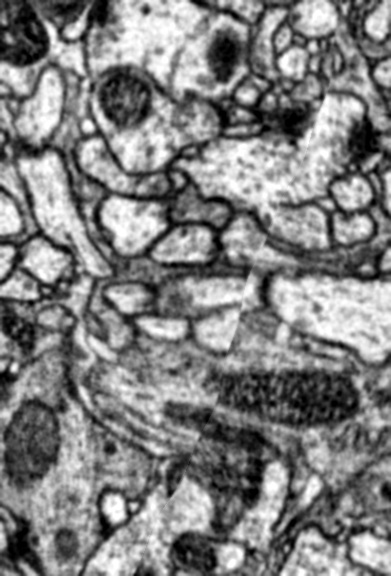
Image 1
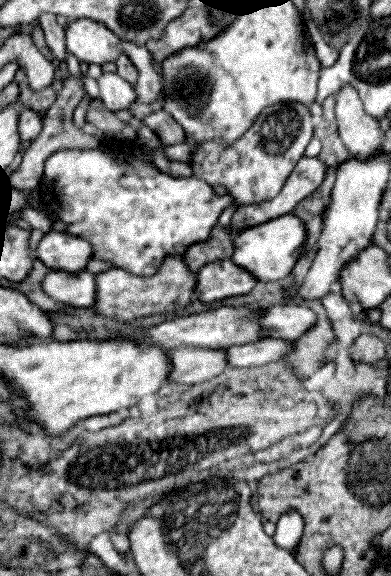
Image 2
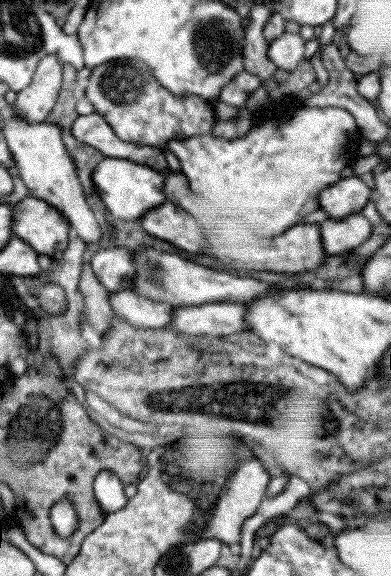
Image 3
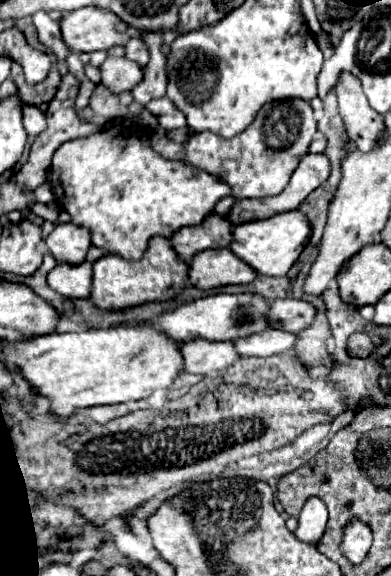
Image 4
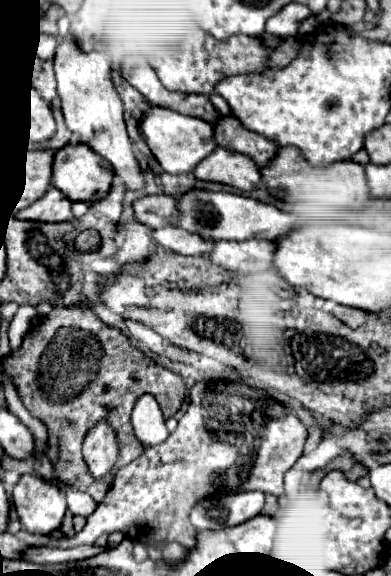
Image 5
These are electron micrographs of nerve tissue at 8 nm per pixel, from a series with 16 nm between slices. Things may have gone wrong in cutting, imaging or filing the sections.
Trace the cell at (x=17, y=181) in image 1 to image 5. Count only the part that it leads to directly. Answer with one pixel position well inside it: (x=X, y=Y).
(x=41, y=72)

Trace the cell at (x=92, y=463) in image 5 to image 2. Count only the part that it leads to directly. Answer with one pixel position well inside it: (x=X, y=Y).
(x=332, y=559)

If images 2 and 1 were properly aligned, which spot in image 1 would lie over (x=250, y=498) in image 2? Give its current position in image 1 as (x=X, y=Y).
(x=157, y=476)

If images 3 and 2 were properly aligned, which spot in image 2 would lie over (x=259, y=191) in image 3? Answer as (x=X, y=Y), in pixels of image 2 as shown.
(x=148, y=224)

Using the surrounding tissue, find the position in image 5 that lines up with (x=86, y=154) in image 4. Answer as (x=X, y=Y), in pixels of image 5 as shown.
(x=367, y=60)

